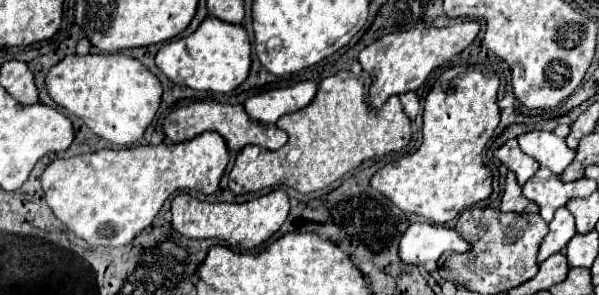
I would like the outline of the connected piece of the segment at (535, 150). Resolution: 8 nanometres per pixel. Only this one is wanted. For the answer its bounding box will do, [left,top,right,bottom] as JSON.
[517,131,575,175]

